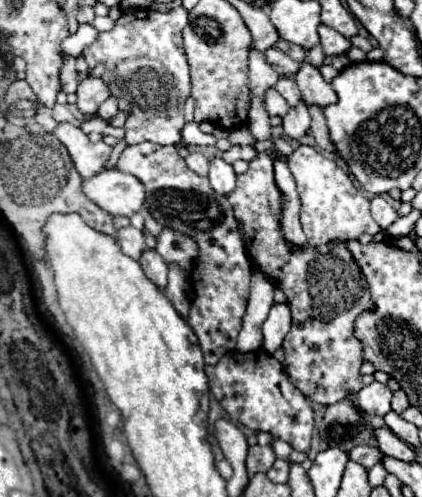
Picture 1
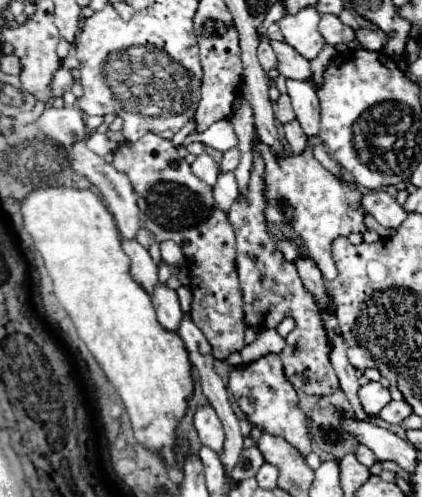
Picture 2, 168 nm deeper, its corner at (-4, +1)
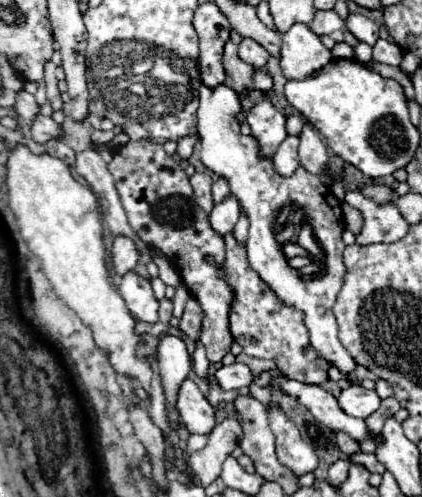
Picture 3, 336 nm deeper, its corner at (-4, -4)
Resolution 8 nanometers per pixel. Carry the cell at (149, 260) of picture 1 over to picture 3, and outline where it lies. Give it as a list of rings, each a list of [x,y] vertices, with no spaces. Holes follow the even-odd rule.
[[[164,336],[158,346],[158,360],[160,360],[160,376],[166,390],[166,400],[170,404],[170,422],[176,426],[178,422],[178,386],[190,372],[190,356],[186,352],[186,344],[178,336]]]

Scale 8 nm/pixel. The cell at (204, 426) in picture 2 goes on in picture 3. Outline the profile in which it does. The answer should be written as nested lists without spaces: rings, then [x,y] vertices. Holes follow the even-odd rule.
[[[186,378],[186,384],[178,388],[178,412],[190,434],[210,434],[216,424],[214,408],[190,378]]]

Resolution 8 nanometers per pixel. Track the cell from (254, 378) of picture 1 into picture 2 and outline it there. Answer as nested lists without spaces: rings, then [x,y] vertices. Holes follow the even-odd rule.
[[[278,353],[264,355],[262,359],[232,367],[228,373],[228,389],[232,391],[238,407],[244,411],[248,421],[262,431],[286,439],[292,447],[296,447],[304,457],[312,451],[312,441],[308,437],[308,415],[298,407],[298,395],[292,383],[286,379],[282,361]]]

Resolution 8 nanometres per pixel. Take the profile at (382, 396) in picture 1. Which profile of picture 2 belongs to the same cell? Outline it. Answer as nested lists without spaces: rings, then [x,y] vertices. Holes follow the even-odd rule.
[[[370,381],[368,385],[362,385],[358,391],[358,397],[368,415],[376,415],[386,403],[390,403],[388,389],[378,381]]]

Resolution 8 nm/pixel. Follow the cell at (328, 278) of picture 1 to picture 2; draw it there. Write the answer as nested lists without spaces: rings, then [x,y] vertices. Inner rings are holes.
[[[258,155],[254,157],[254,169],[248,181],[248,191],[234,201],[234,205],[228,211],[228,219],[236,231],[236,267],[240,275],[240,287],[244,293],[244,323],[256,325],[256,327],[270,327],[278,325],[284,315],[292,315],[296,321],[296,327],[292,333],[288,333],[286,343],[288,347],[282,349],[280,359],[286,369],[286,377],[290,383],[316,397],[332,395],[338,389],[338,377],[334,375],[334,369],[330,365],[330,329],[326,327],[326,321],[320,315],[318,305],[314,303],[314,297],[302,287],[302,279],[298,275],[298,269],[294,263],[286,261],[284,255],[276,247],[274,235],[270,235],[270,229],[266,227],[266,183],[262,183],[262,159]]]

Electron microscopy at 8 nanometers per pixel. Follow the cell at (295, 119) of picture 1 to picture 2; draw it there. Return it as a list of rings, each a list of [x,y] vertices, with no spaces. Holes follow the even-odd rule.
[[[294,119],[294,121],[290,121],[290,123],[286,123],[284,125],[284,137],[286,137],[286,141],[288,141],[288,147],[294,151],[294,153],[302,153],[304,149],[306,149],[306,133],[302,131],[302,127],[300,127],[300,123]]]

